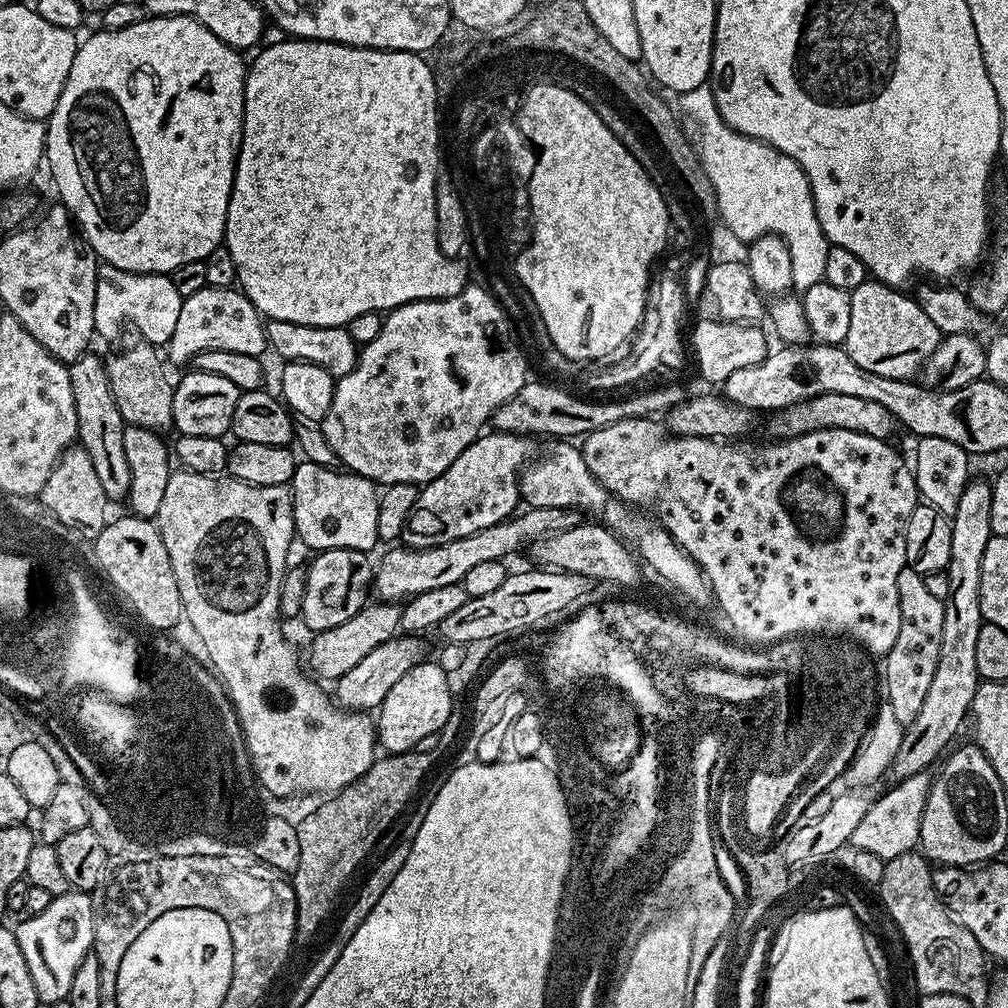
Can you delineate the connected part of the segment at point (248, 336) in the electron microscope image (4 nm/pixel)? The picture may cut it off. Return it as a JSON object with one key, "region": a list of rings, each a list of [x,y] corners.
{"region":[[[203,288],[198,294],[183,297],[182,310],[179,311],[178,323],[175,325],[174,334],[169,338],[166,351],[167,359],[172,359],[176,364],[187,365],[192,357],[206,350],[234,350],[234,354],[250,354],[263,357],[268,348],[268,334],[266,331],[265,317],[249,302],[243,291],[231,288]]]}

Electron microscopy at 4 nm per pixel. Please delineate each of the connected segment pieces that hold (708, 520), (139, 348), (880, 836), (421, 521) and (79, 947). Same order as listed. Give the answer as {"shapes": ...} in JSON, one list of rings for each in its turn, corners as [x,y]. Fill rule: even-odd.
{"shapes":[[[[645,418],[643,420],[623,420],[617,424],[606,426],[602,430],[594,430],[583,437],[582,451],[584,454],[584,461],[590,470],[590,474],[594,474],[594,478],[618,501],[623,501],[628,506],[635,506],[634,504],[652,504],[655,500],[660,500],[656,504],[656,516],[659,527],[664,528],[672,536],[672,540],[677,546],[681,548],[687,556],[691,558],[695,564],[699,564],[704,572],[704,577],[708,579],[708,584],[712,587],[712,594],[715,603],[720,603],[720,608],[724,611],[726,619],[732,623],[732,628],[737,632],[735,635],[739,637],[746,645],[763,646],[778,644],[780,640],[785,640],[788,637],[809,638],[808,636],[838,636],[834,638],[843,638],[845,641],[857,644],[860,640],[868,647],[873,648],[883,657],[888,655],[888,651],[894,646],[894,642],[898,639],[898,626],[902,626],[902,610],[898,606],[898,574],[902,574],[902,570],[906,566],[906,526],[910,514],[914,514],[918,503],[918,493],[916,490],[916,473],[913,465],[908,464],[891,448],[891,443],[888,440],[879,440],[878,438],[870,438],[870,434],[858,434],[854,430],[842,430],[841,428],[823,428],[822,430],[814,430],[810,434],[802,434],[795,436],[789,440],[777,440],[775,442],[767,442],[768,444],[742,444],[746,442],[721,442],[715,438],[707,436],[674,436],[666,435],[666,428],[663,423],[657,422],[652,418]]],[[[143,340],[136,341],[135,346],[126,349],[122,354],[116,354],[105,361],[107,366],[108,385],[119,413],[124,422],[129,425],[142,426],[144,429],[167,433],[173,427],[173,390],[175,385],[169,380],[162,364],[163,357],[158,356],[157,347]]],[[[927,771],[914,774],[910,778],[891,785],[889,792],[884,792],[873,799],[866,810],[862,822],[858,822],[850,841],[853,849],[870,854],[878,854],[885,862],[898,858],[898,854],[913,851],[920,843],[920,823],[922,810],[926,806],[928,791],[933,777]]],[[[492,430],[477,436],[470,446],[466,446],[466,450],[462,450],[462,454],[458,454],[458,458],[454,458],[454,462],[450,462],[445,472],[420,488],[414,510],[402,533],[403,543],[409,548],[437,548],[446,542],[478,534],[478,530],[486,530],[509,519],[517,511],[516,503],[519,505],[522,500],[518,477],[525,465],[533,459],[531,442],[527,435],[514,432]]],[[[70,890],[66,894],[54,896],[50,905],[46,906],[41,914],[25,917],[24,921],[13,927],[15,938],[18,939],[18,946],[22,949],[22,956],[33,979],[36,999],[41,1005],[51,1006],[54,1002],[67,999],[78,966],[93,949],[94,904],[93,897],[87,891]]]]}

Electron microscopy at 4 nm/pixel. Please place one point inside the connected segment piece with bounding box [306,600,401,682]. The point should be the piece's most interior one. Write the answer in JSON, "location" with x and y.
{"location":[333,652]}

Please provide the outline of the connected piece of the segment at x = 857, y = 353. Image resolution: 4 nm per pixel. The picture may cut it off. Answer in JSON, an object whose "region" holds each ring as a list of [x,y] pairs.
{"region":[[[875,278],[865,280],[862,286],[851,292],[850,298],[850,331],[842,345],[844,351],[854,358],[862,370],[870,370],[870,374],[878,374],[882,378],[894,378],[895,380],[912,380],[924,367],[926,358],[934,354],[942,333],[934,322],[930,322],[930,314],[922,310],[922,306],[911,295],[903,296],[905,293],[899,288],[892,288],[888,284],[882,284]]]}

